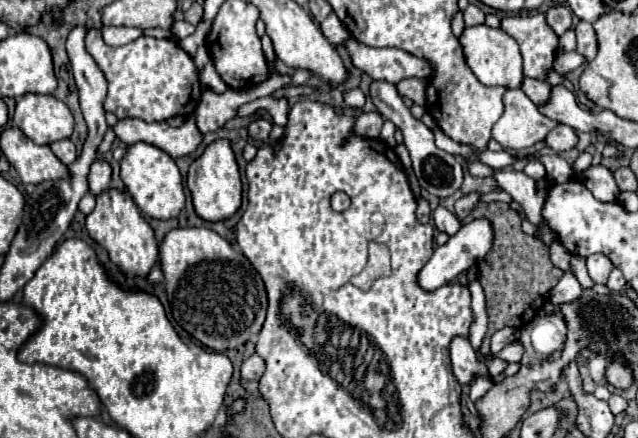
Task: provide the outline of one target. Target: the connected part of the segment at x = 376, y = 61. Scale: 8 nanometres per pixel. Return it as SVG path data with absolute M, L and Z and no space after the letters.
M354 37L346 39L346 51L360 71L370 75L372 79L384 79L390 83L398 83L406 77L420 77L428 79L432 75L432 69L426 61L400 51L400 49L374 49L368 45L362 45Z

